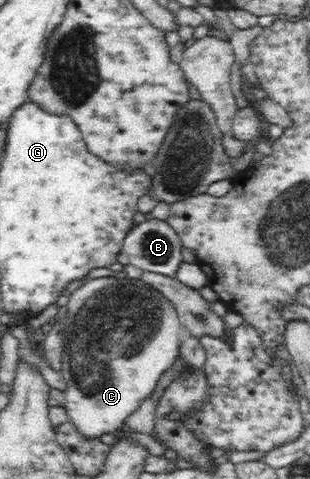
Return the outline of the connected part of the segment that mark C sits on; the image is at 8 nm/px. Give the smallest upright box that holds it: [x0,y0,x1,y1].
[61,278,185,440]

